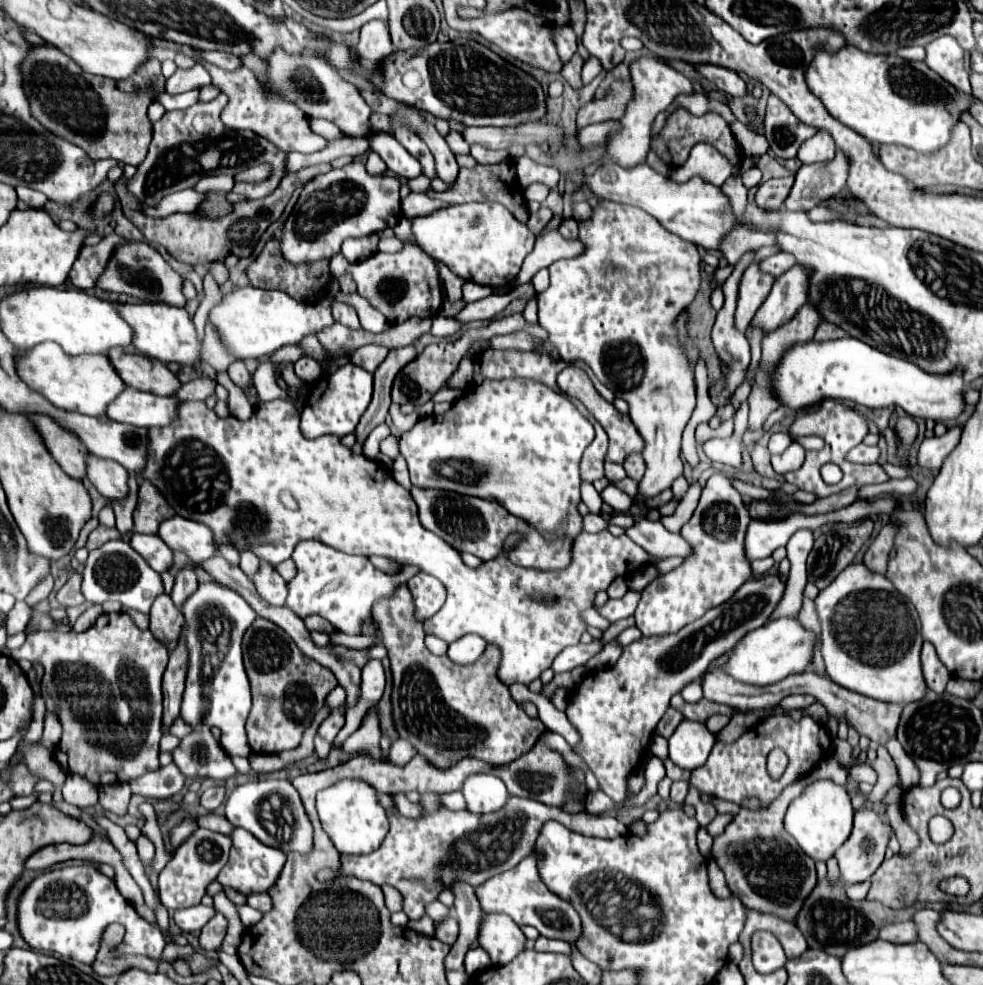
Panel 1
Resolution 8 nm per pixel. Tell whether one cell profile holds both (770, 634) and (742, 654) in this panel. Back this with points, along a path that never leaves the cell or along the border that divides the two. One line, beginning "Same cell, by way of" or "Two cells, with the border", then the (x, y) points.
Same cell, by way of (756, 648)

